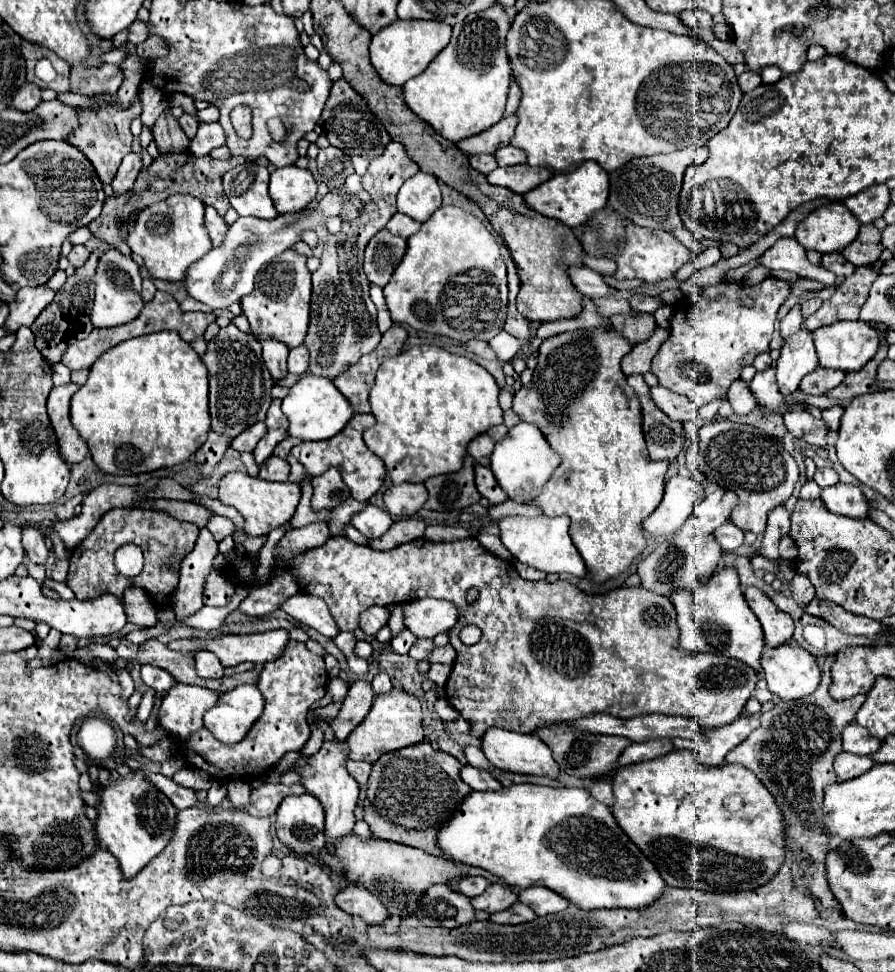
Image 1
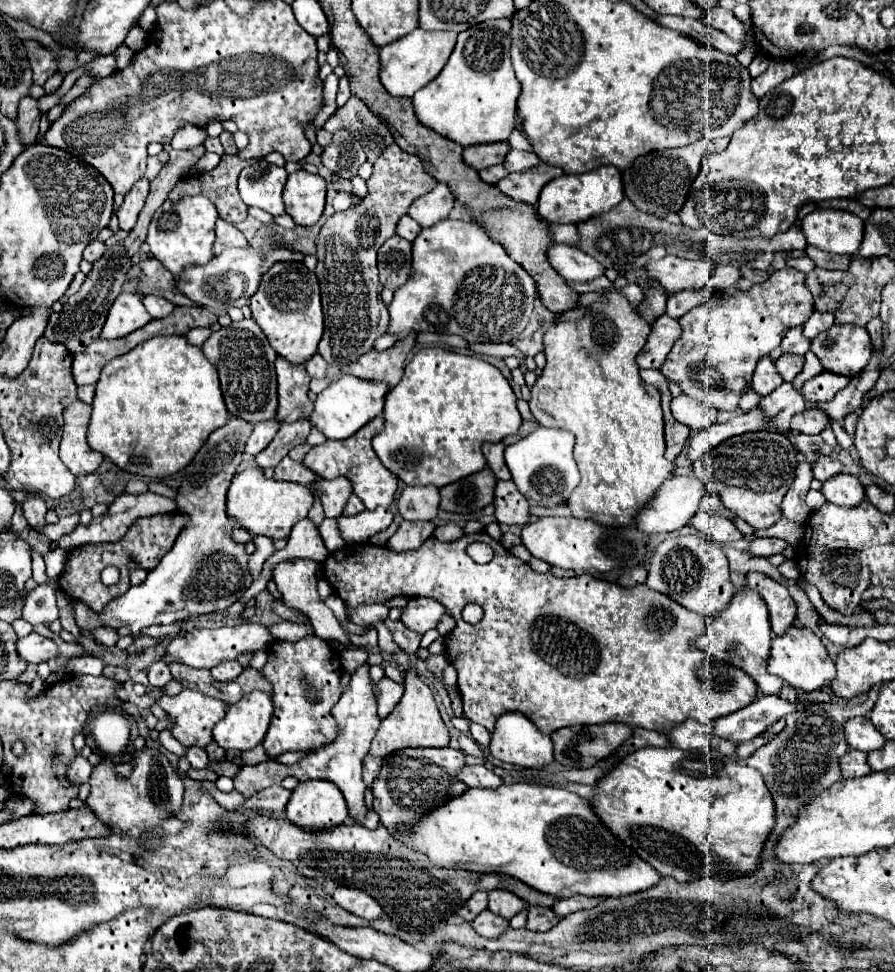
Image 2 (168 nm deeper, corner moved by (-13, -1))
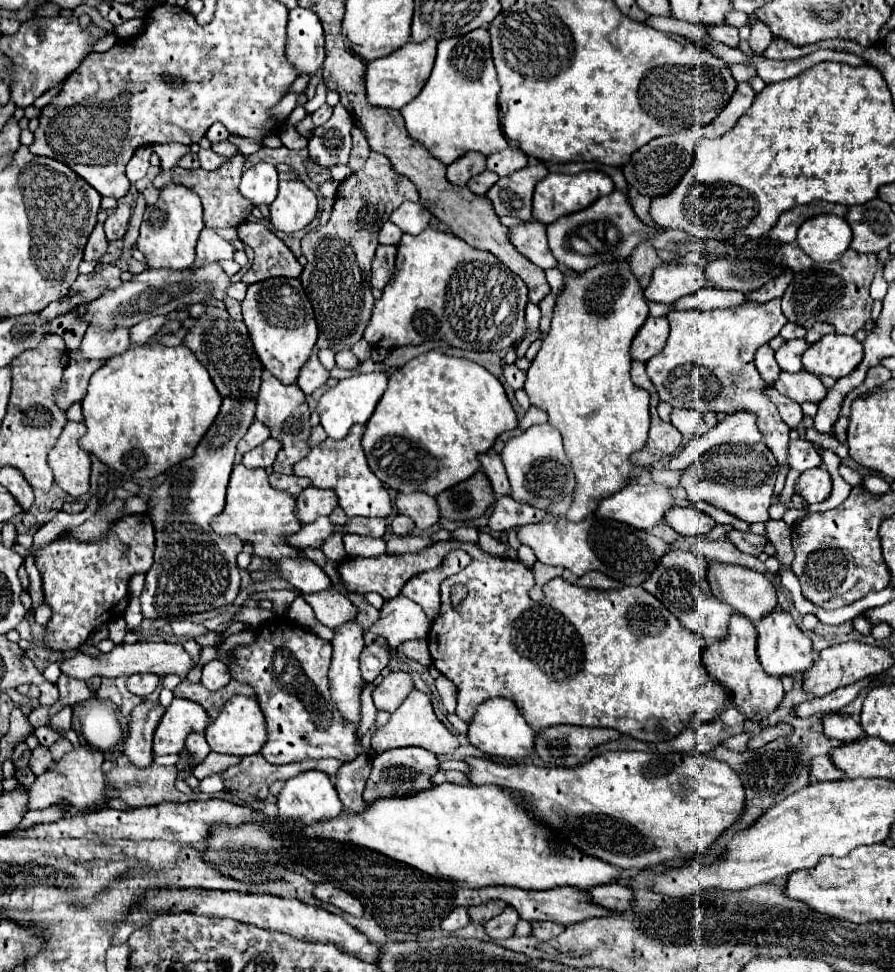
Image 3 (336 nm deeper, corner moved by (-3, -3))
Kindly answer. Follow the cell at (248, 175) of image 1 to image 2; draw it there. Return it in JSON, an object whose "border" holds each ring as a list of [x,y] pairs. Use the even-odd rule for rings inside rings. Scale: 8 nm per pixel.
{"border":[[[257,160],[239,174],[239,194],[247,206],[257,206],[273,218],[285,214],[281,192],[287,180],[285,168]]]}

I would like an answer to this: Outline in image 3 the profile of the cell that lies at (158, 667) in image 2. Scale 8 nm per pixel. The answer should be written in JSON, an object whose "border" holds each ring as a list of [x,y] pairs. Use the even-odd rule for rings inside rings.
{"border":[[[135,674],[127,678],[127,690],[139,698],[149,696],[159,684],[159,676],[155,674]]]}

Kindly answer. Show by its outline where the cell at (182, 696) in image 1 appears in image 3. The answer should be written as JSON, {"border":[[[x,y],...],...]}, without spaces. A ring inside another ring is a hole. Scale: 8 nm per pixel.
{"border":[[[173,698],[171,706],[165,710],[153,738],[153,754],[179,754],[183,750],[185,738],[191,732],[203,732],[209,724],[209,716],[199,704],[183,698]]]}

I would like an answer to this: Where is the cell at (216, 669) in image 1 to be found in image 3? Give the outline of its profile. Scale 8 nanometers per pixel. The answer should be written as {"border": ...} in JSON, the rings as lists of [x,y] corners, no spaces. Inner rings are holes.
{"border":[[[211,660],[203,666],[203,678],[201,678],[201,684],[207,688],[207,690],[219,690],[223,686],[227,686],[231,680],[229,676],[229,668],[225,662],[219,662],[219,660]]]}

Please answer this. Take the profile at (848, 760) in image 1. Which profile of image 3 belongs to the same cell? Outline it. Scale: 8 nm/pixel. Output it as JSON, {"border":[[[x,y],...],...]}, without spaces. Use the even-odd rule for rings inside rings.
{"border":[[[815,756],[811,760],[811,782],[823,782],[823,780],[837,780],[843,778],[845,774],[841,770],[837,770],[831,762],[829,756]]]}

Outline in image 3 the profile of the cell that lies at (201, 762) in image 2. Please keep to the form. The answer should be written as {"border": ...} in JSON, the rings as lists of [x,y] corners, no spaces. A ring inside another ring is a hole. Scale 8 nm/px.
{"border":[[[191,734],[191,736],[187,738],[187,742],[185,742],[185,748],[187,748],[189,754],[193,754],[197,760],[203,760],[203,758],[211,752],[211,748],[207,746],[207,740],[205,740],[203,734]]]}

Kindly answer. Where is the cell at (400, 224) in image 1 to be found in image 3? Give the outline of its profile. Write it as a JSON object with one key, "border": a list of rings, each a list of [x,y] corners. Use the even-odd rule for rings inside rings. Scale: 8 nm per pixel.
{"border":[[[385,222],[381,232],[379,232],[379,244],[393,244],[393,246],[397,246],[399,240],[401,240],[401,234],[403,232],[401,232],[399,226],[395,226],[393,222]]]}

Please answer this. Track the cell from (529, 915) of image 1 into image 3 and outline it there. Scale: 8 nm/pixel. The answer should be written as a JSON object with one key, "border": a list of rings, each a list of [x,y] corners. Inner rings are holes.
{"border":[[[535,922],[533,924],[533,936],[539,940],[551,940],[563,932],[561,924],[555,922]]]}

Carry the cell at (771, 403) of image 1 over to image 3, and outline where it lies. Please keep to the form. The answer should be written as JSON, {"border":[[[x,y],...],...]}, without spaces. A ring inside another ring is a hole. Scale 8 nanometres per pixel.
{"border":[[[799,338],[799,340],[789,340],[785,342],[777,352],[775,352],[775,358],[777,358],[777,364],[781,370],[787,370],[787,372],[799,372],[803,370],[801,366],[801,356],[803,352],[809,348],[809,342]]]}

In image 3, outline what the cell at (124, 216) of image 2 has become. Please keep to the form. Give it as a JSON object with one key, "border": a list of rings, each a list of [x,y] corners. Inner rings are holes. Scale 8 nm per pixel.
{"border":[[[119,204],[115,208],[115,212],[105,220],[105,234],[107,234],[107,240],[121,240],[127,232],[127,224],[129,224],[129,218],[131,218],[131,210],[127,204]]]}

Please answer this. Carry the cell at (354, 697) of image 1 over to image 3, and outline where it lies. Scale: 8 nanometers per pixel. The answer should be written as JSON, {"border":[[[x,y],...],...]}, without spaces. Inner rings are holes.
{"border":[[[391,672],[383,678],[383,682],[373,690],[373,702],[377,710],[393,712],[405,700],[405,696],[413,690],[413,680],[407,672]]]}

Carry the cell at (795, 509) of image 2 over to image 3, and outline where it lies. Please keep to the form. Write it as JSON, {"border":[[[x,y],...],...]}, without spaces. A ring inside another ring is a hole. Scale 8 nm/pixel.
{"border":[[[779,298],[769,302],[747,302],[729,310],[679,310],[671,312],[671,334],[665,348],[647,362],[647,374],[655,384],[661,402],[673,408],[689,408],[699,412],[735,414],[753,412],[757,416],[759,432],[765,436],[765,444],[779,462],[787,460],[789,426],[779,418],[775,404],[763,394],[763,378],[755,370],[755,352],[779,334],[787,322],[781,312]]]}

